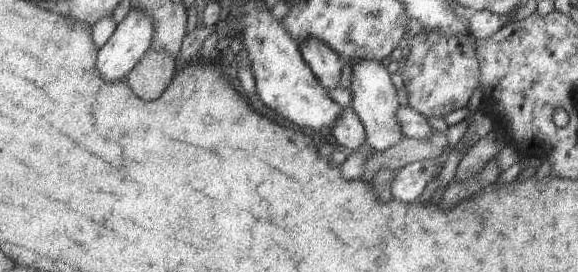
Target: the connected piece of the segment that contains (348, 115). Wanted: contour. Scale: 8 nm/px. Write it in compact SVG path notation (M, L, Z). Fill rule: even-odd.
M351 104L344 108L340 122L331 128L331 134L345 151L353 152L367 147L366 128Z

